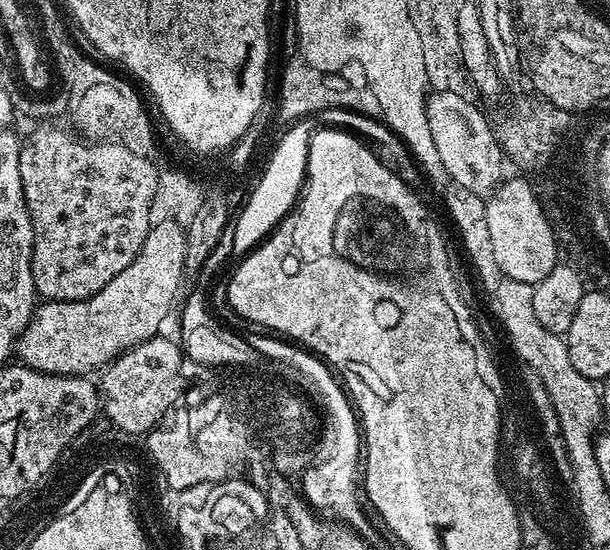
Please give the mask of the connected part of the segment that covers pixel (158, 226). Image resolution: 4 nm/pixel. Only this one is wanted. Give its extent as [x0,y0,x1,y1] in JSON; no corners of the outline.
[19,218,187,377]

